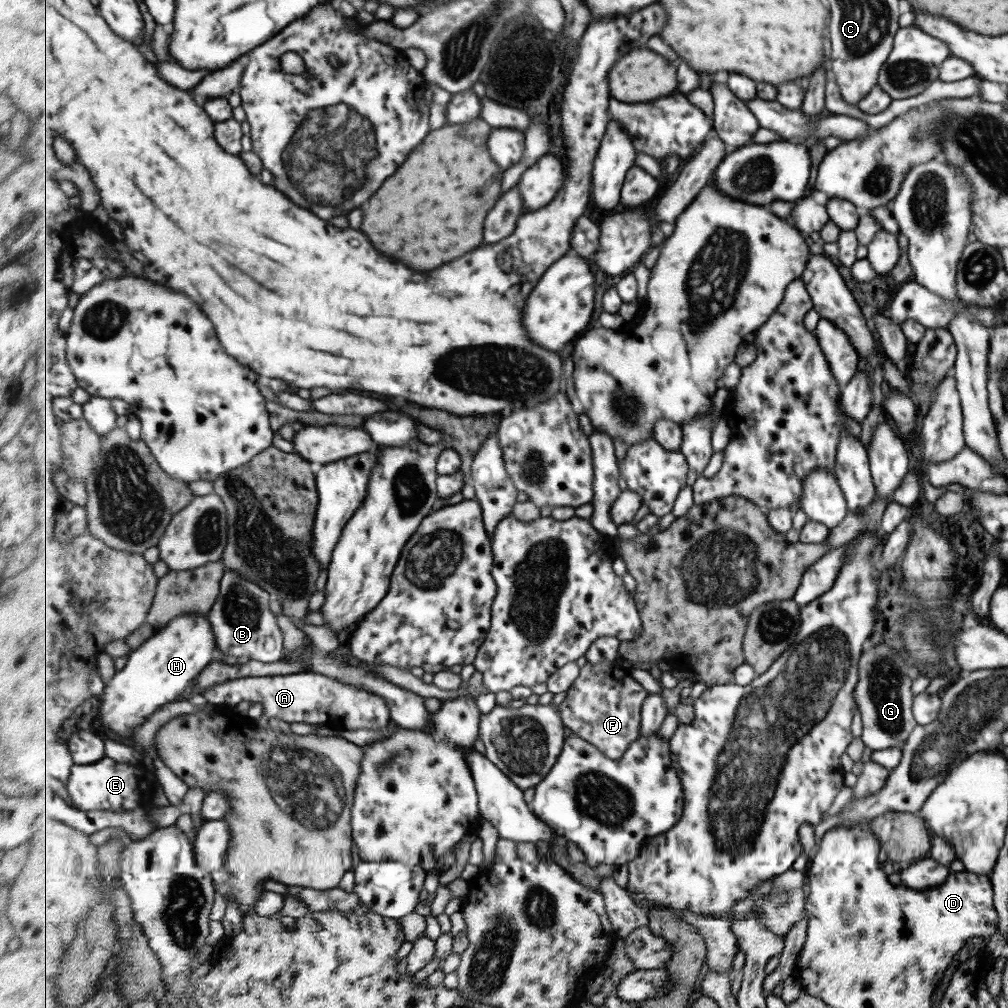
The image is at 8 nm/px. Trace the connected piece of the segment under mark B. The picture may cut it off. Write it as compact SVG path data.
M228 570L223 577L220 595L208 614L212 622L217 648L223 656L247 656L262 663L283 660L283 632L277 626L277 618L269 608L270 591L245 578L237 570Z

